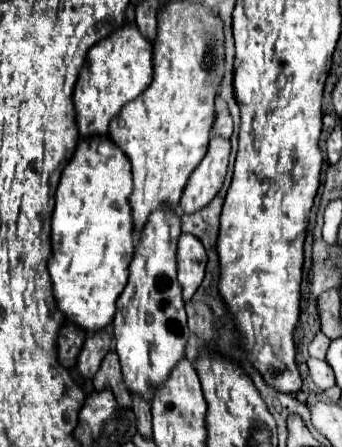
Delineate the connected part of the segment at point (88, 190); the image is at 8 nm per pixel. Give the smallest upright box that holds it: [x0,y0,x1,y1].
[49,137,135,333]

